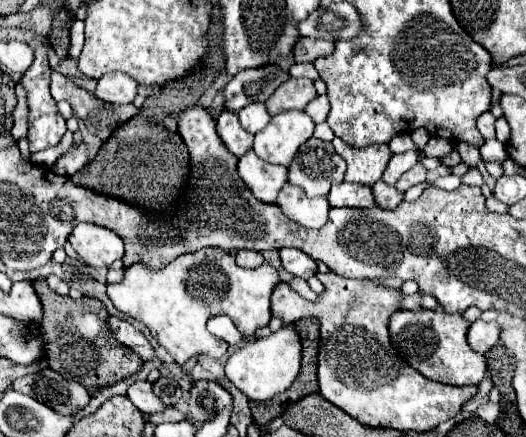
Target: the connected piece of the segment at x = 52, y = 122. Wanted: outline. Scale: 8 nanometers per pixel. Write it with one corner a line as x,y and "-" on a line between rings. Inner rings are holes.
31,42
31,46
33,46
33,52
35,52
35,62
25,72
20,82
27,90
27,106
29,106
29,134
27,134
27,138
29,138
29,148
31,148
31,152
39,152
39,150
45,150
49,146
57,146
61,142
63,134
67,132
67,126
65,126
63,116
59,116
59,112
57,112
57,104
55,104
53,96
49,94
51,68
49,68
49,62
47,62
47,46
41,44
41,42

